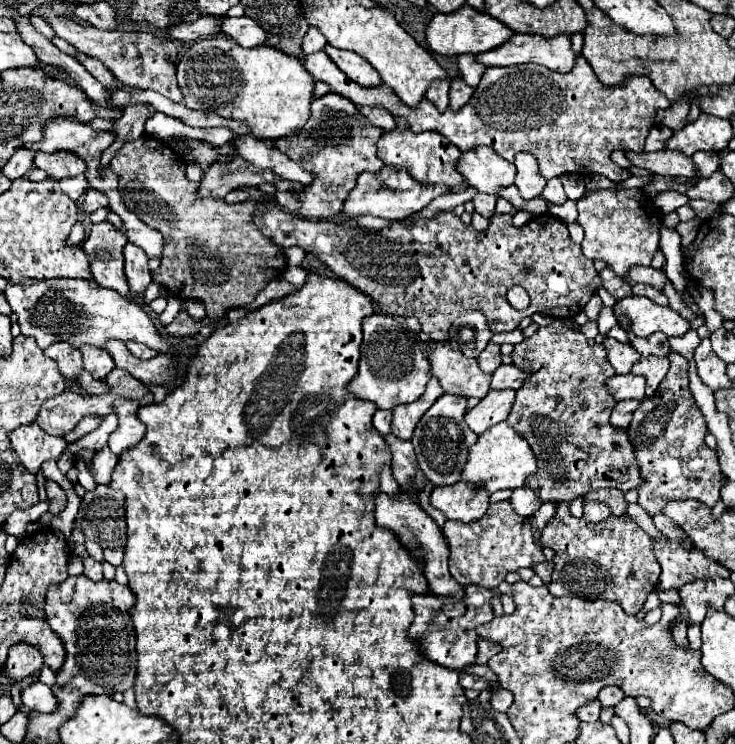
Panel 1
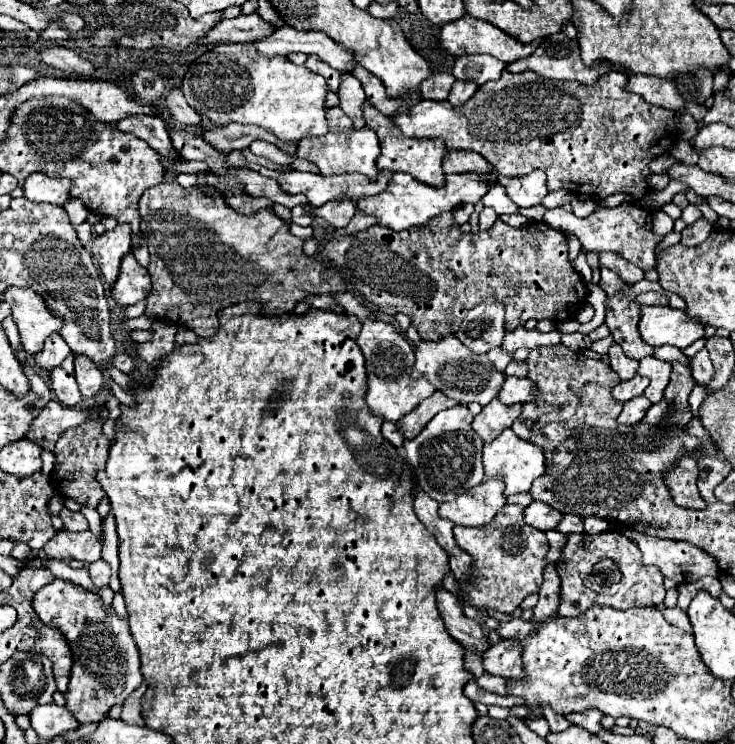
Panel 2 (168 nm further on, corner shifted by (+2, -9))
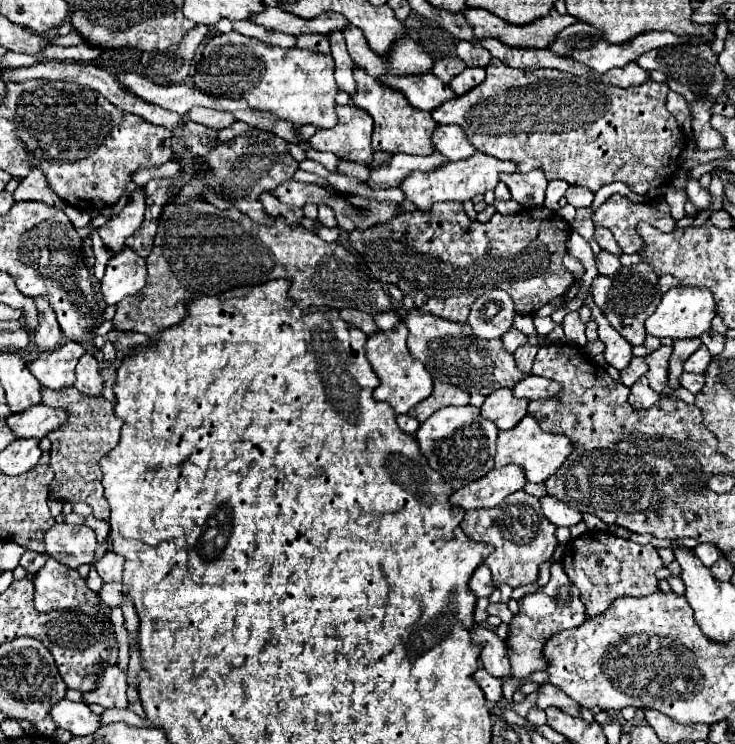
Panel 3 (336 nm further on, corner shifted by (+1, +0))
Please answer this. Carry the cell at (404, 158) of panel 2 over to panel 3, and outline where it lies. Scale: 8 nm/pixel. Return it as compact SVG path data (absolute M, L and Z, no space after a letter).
M354 65L354 79L356 79L356 93L352 95L352 103L368 111L374 119L374 135L372 135L372 149L374 151L386 151L386 153L408 153L408 155L432 155L432 131L436 127L436 121L428 111L412 109L412 105L406 101L406 97L378 81L376 77L370 77L364 69Z

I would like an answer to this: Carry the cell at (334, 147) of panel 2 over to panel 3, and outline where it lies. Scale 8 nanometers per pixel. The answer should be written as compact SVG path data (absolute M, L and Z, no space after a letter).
M338 105L338 125L332 129L318 129L310 139L316 151L332 151L344 161L370 165L374 151L370 147L372 117L356 105Z

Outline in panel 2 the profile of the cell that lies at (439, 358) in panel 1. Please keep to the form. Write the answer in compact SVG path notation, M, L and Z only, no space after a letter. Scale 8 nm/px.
M447 336L439 342L421 342L415 350L415 368L411 372L413 378L417 376L427 376L427 380L447 394L449 398L469 404L469 402L479 402L481 406L487 406L499 392L499 386L505 378L505 374L497 372L491 368L487 356L473 356L455 336Z

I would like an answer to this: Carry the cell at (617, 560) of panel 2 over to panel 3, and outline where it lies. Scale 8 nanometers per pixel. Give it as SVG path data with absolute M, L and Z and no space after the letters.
M600 533L594 537L584 535L580 539L574 539L562 557L562 567L570 581L580 589L580 597L586 603L586 613L590 617L604 613L620 595L644 597L656 591L658 579L654 573L664 565L658 551L650 543L638 545L634 541L616 537L616 553L610 553L606 549L610 549L610 533Z

